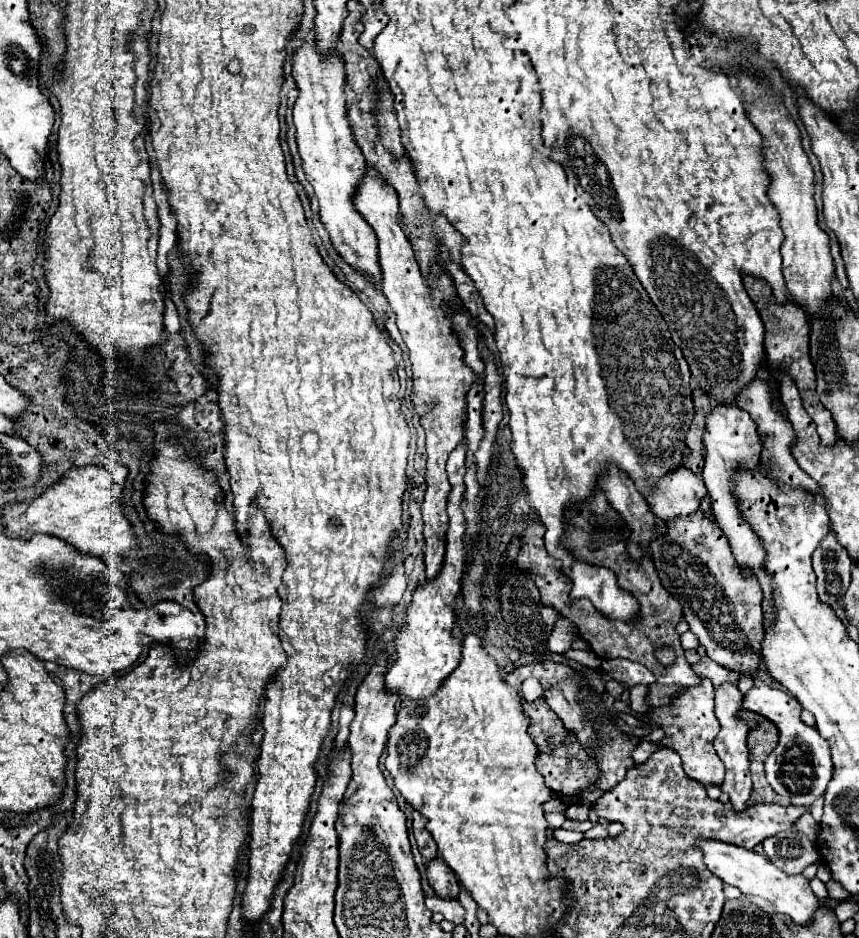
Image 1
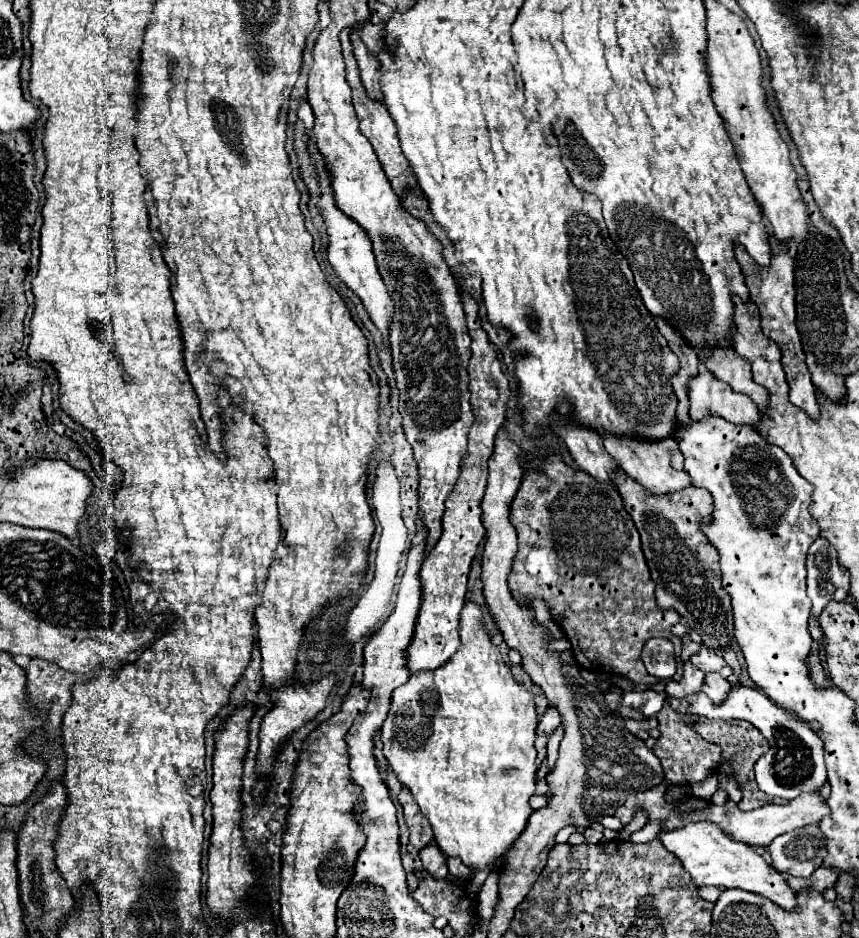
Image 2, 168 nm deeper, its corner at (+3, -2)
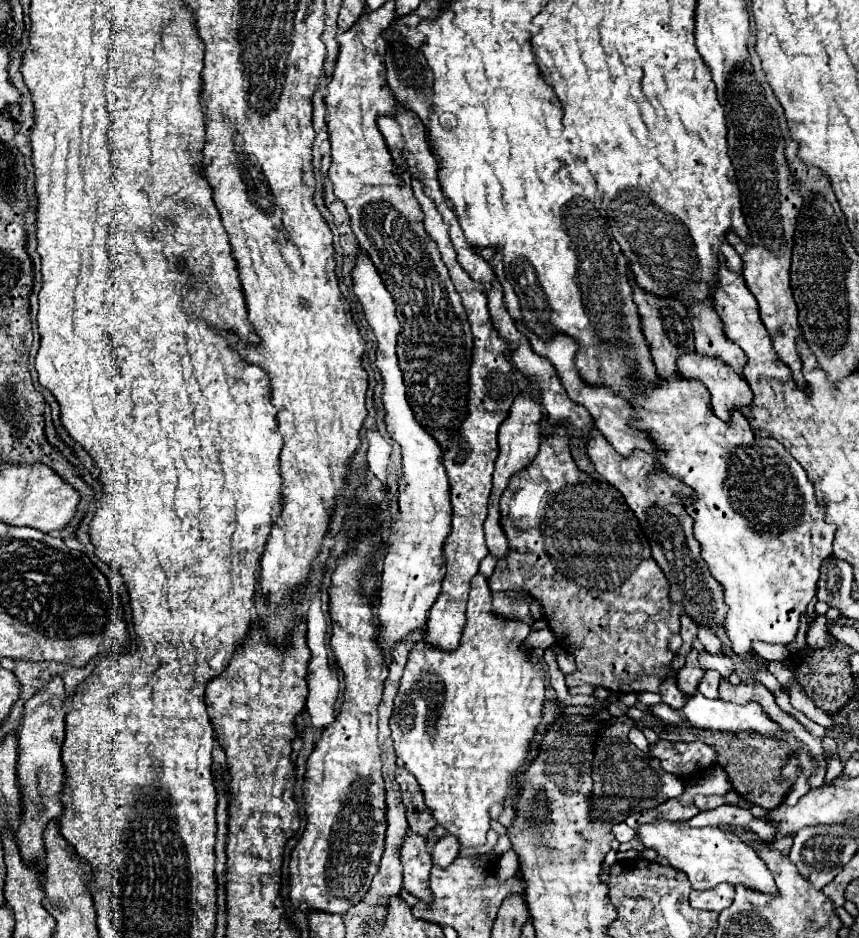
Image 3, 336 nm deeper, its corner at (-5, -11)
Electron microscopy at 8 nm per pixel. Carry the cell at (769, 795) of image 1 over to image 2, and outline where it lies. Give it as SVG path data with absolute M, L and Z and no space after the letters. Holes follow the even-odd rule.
M700 719L696 723L696 731L710 743L718 743L722 747L722 757L724 759L732 759L732 765L734 765L734 773L738 777L738 783L740 783L740 791L742 791L742 801L738 803L740 809L748 811L748 809L754 809L754 807L760 807L760 805L766 805L770 803L770 799L760 793L760 789L756 787L756 779L754 779L754 763L758 761L760 755L764 755L768 751L768 741L764 739L764 735L752 727L752 723L746 723L746 721L710 721L710 719Z

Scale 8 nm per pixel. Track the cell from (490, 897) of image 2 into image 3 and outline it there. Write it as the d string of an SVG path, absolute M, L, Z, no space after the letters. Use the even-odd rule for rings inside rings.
M508 850L504 854L504 858L498 862L498 878L500 880L508 880L516 872L518 872L518 858L516 858L514 850Z

